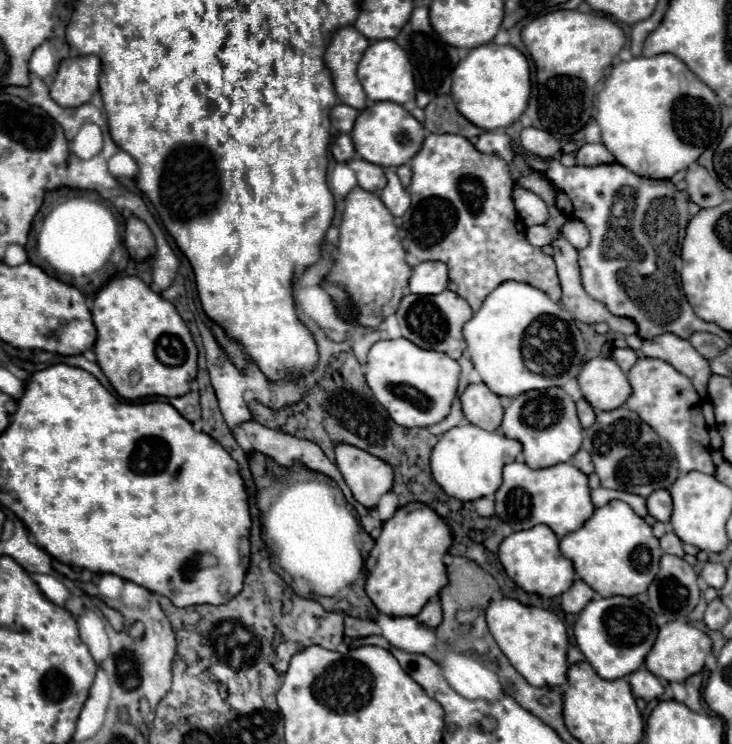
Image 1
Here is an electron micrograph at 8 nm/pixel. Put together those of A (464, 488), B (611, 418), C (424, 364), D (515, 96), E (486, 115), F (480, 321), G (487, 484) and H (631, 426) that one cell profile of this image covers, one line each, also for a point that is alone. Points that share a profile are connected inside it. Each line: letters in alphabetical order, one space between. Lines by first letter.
A G
B H
C
D E
F

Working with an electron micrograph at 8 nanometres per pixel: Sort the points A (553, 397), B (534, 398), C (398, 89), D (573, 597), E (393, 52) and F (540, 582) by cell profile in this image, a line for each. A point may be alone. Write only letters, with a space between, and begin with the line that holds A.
A B
C E
D
F

